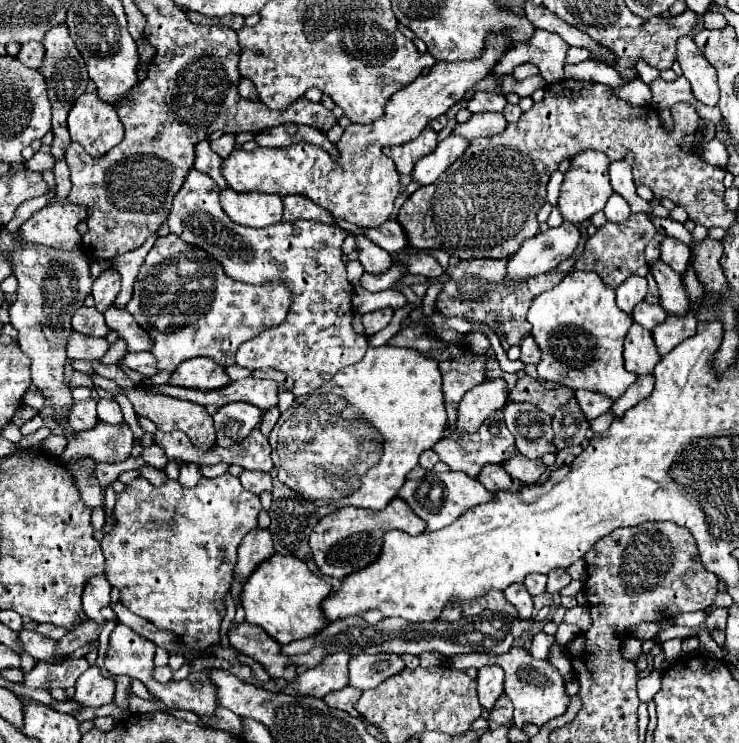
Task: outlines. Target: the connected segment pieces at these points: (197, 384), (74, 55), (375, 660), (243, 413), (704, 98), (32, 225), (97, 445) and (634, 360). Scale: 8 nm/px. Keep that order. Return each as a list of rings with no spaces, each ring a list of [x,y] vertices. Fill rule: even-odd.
[[[193,358],[191,362],[179,364],[173,372],[171,384],[183,388],[197,388],[197,390],[219,390],[227,386],[231,380],[225,374],[223,366],[215,366],[211,358]]]
[[[55,26],[51,28],[45,38],[43,38],[43,46],[45,46],[45,58],[43,58],[43,64],[39,68],[39,72],[45,76],[47,80],[47,86],[49,86],[49,100],[53,104],[53,144],[51,144],[51,154],[55,160],[61,160],[65,156],[65,150],[67,146],[71,144],[71,138],[69,138],[69,130],[67,130],[67,114],[71,110],[71,106],[75,104],[75,100],[85,92],[85,86],[87,86],[87,70],[85,70],[85,62],[79,54],[79,50],[75,48],[69,32],[67,32],[67,26]]]
[[[359,654],[349,662],[349,686],[369,690],[403,672],[405,662],[397,654]]]
[[[235,402],[221,406],[213,420],[217,430],[217,446],[227,448],[235,442],[241,442],[261,422],[261,410],[245,402]]]
[[[689,36],[679,38],[675,60],[681,66],[683,76],[691,82],[693,96],[707,106],[717,106],[719,88],[717,88],[715,68],[709,66],[709,62],[701,56],[699,48],[695,46],[695,42]]]
[[[55,200],[37,210],[23,226],[21,236],[27,242],[55,246],[59,250],[81,248],[77,224],[87,218],[87,208],[69,200]]]
[[[99,420],[93,430],[77,432],[77,438],[67,442],[63,452],[63,462],[69,462],[79,456],[91,456],[97,462],[123,462],[129,458],[133,448],[133,434],[129,426],[109,426]]]
[[[633,324],[625,338],[625,368],[637,372],[637,376],[653,374],[653,366],[661,360],[653,336],[639,324]]]

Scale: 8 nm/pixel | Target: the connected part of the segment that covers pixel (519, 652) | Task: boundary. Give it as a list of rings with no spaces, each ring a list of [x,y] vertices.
[[[511,648],[507,654],[501,655],[457,654],[449,662],[455,670],[467,670],[471,667],[479,670],[493,664],[505,670],[505,694],[511,698],[515,706],[515,726],[523,724],[543,726],[547,720],[561,716],[569,706],[569,694],[565,692],[563,676],[547,660],[533,658],[525,648]]]

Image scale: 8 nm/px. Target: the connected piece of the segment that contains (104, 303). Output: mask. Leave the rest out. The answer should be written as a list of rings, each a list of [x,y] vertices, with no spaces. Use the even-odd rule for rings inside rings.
[[[109,268],[105,270],[95,282],[93,282],[93,298],[95,298],[95,308],[103,314],[115,300],[115,296],[121,290],[121,276],[117,270]]]

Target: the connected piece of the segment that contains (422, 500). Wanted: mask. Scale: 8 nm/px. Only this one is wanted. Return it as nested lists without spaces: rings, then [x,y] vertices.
[[[427,472],[419,480],[407,480],[399,490],[399,496],[411,506],[411,510],[427,522],[427,530],[441,530],[453,524],[459,516],[463,516],[469,508],[495,500],[479,480],[469,478],[465,472]]]

